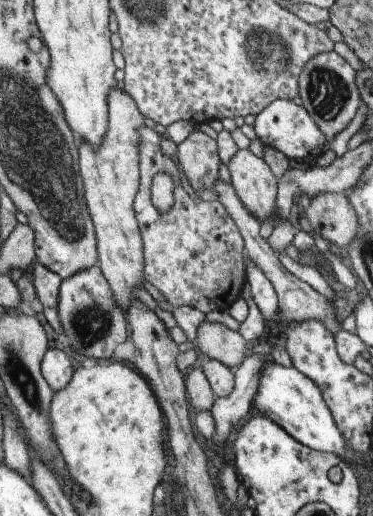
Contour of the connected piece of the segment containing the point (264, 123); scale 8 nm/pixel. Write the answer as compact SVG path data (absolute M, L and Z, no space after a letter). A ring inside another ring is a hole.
M287 99L274 100L267 108L258 113L254 129L258 139L265 147L283 152L289 160L298 158L306 160L307 157L316 160L328 149L330 143L307 114L307 111L301 105Z

